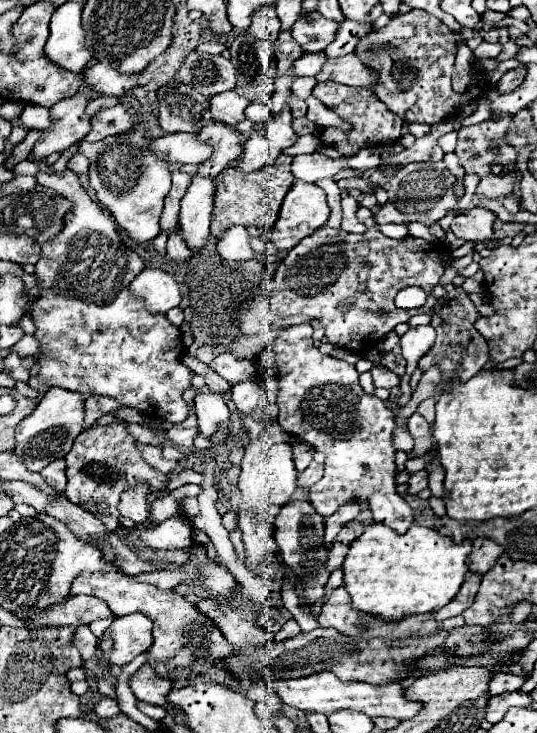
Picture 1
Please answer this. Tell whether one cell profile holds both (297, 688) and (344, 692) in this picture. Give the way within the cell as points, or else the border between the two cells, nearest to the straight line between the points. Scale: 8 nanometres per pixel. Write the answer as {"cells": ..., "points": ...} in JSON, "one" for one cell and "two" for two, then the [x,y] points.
{"cells":"one","points":[[297,691]]}

